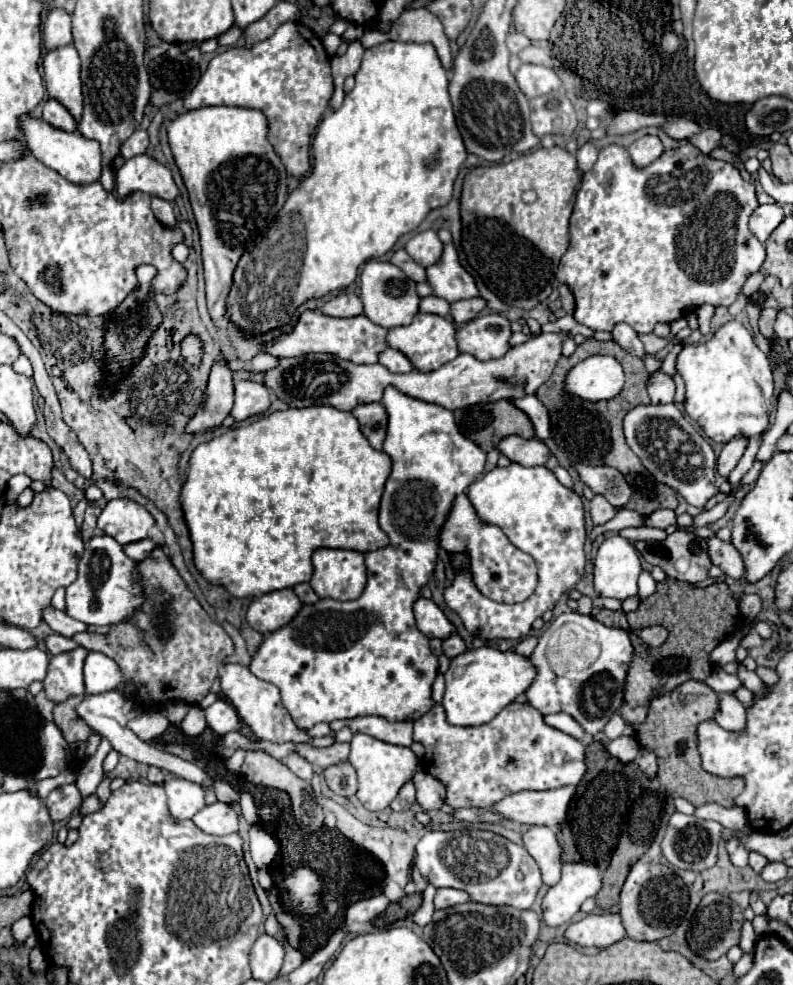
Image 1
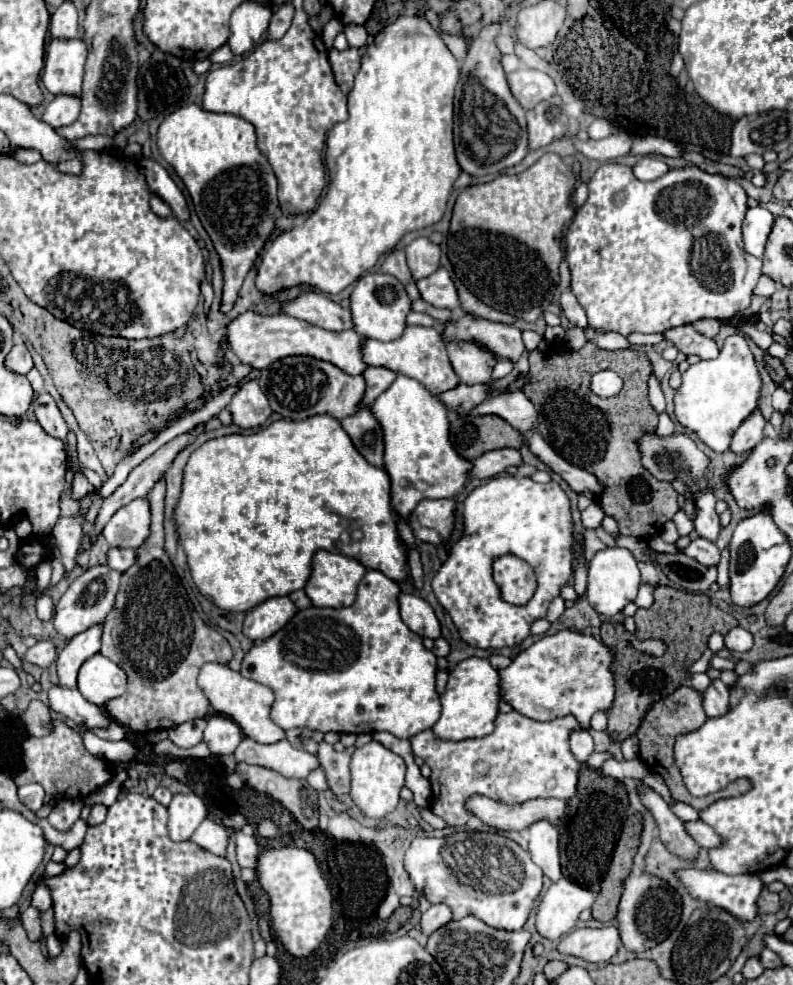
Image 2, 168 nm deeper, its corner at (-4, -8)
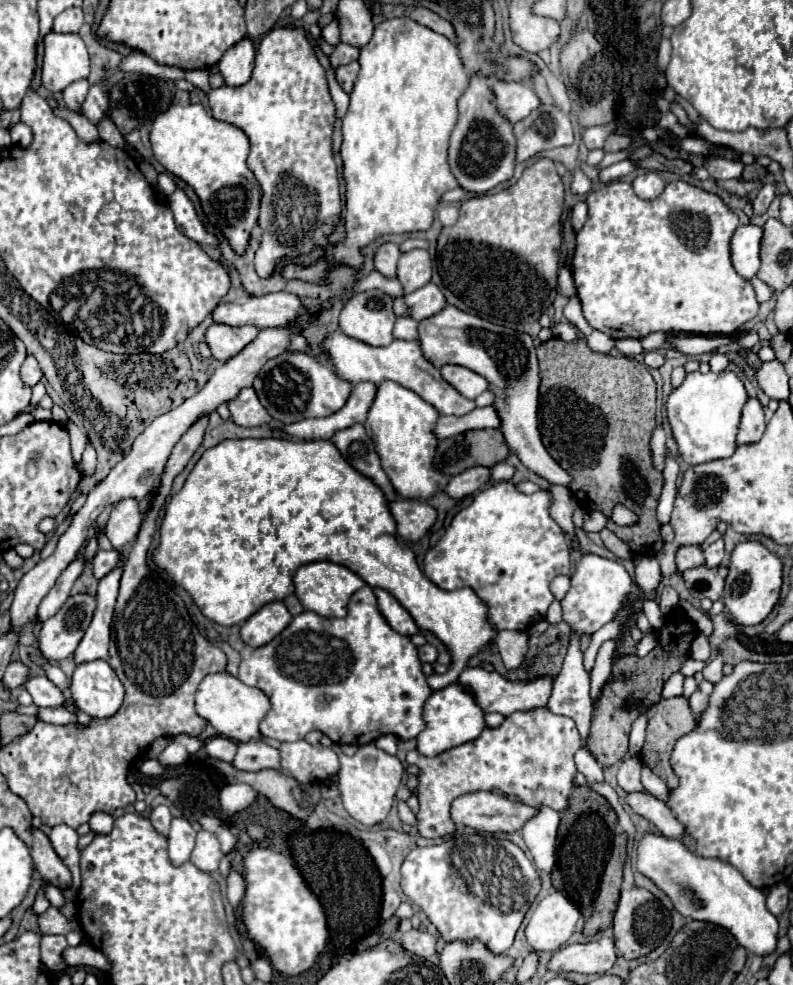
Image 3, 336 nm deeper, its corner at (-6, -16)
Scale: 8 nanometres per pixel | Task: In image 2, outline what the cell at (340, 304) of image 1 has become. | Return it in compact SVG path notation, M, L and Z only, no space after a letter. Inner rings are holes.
M302 292L298 298L282 302L282 312L286 316L304 320L312 326L318 326L330 332L352 328L350 310L342 308L340 304L332 302L320 292Z

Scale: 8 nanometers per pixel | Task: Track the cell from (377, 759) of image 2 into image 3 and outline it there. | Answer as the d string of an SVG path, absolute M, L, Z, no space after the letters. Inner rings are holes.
M372 742L366 746L360 746L354 756L346 756L338 750L340 756L340 774L338 774L338 788L342 794L342 802L346 812L362 822L364 826L374 826L386 820L394 800L396 800L396 790L400 786L404 768L402 762L396 756L386 754L384 750L376 748Z

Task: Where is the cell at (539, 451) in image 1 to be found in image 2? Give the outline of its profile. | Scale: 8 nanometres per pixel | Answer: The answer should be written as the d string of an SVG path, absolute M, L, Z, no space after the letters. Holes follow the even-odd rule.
M502 448L502 450L492 450L476 460L472 460L472 468L468 472L470 478L492 478L500 472L504 472L508 466L520 466L522 456L514 448Z

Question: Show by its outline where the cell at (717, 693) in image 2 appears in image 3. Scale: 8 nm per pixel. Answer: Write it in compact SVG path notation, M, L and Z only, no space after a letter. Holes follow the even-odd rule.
M704 680L704 682L698 684L698 690L690 696L690 708L696 714L696 718L700 716L700 712L704 712L704 708L708 708L712 690L714 690L714 684L708 682L708 680Z

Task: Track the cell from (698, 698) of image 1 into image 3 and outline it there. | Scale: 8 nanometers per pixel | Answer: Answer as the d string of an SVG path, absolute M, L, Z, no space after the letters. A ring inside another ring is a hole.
M678 696L678 698L668 698L668 700L660 700L652 710L650 710L650 716L648 716L648 734L646 734L646 744L640 752L640 760L642 764L646 764L648 760L648 768L660 776L670 790L674 790L678 786L678 778L676 774L672 772L672 766L670 766L670 754L672 754L672 748L676 744L676 740L680 736L686 736L688 732L692 732L696 728L696 718L690 710L690 704L688 704L688 698L684 696Z

